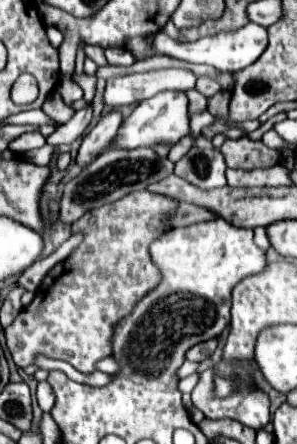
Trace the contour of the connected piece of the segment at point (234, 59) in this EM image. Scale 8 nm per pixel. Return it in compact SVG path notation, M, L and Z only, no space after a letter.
M248 23L244 29L238 29L238 31L232 31L232 33L220 33L220 35L214 35L214 37L202 37L200 41L194 41L194 43L174 41L164 31L160 31L160 35L156 35L156 39L152 41L150 57L152 55L168 55L168 57L174 57L174 59L180 59L180 61L206 63L206 65L212 65L212 67L216 67L220 71L234 73L234 71L240 71L240 69L252 65L262 55L266 45L268 45L266 29L256 25L256 23Z

